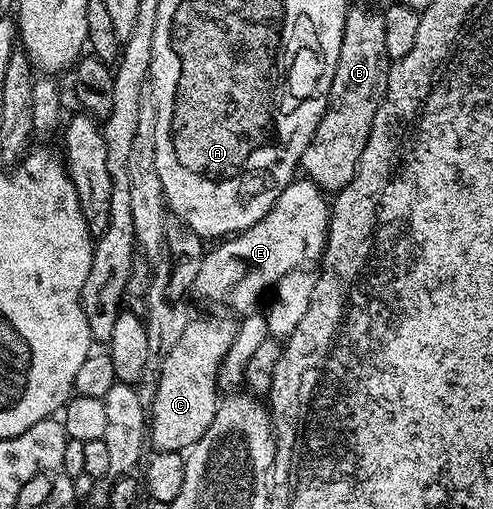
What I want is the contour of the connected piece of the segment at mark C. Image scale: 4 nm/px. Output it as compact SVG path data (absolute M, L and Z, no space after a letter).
M192 318L177 346L163 359L157 394L149 406L149 444L157 452L183 452L209 430L221 403L219 367L233 346L236 321Z

